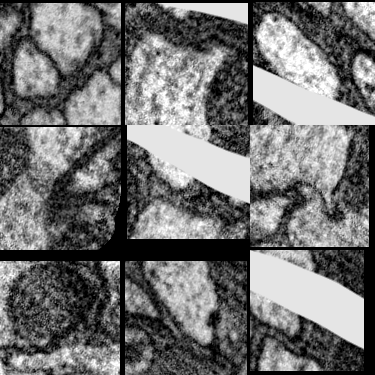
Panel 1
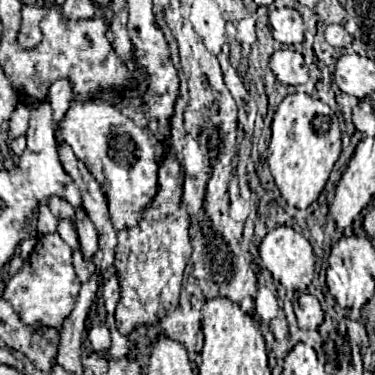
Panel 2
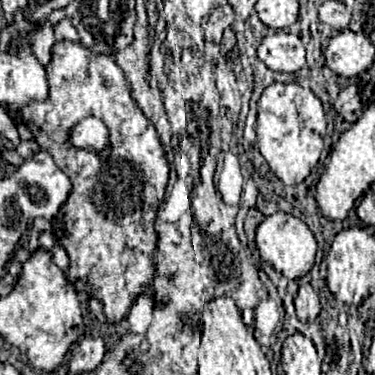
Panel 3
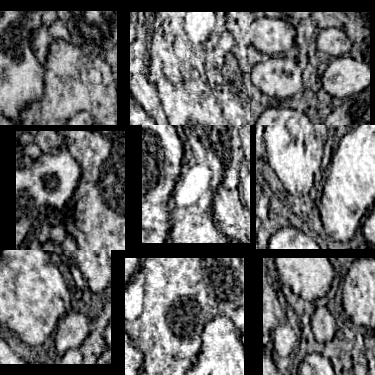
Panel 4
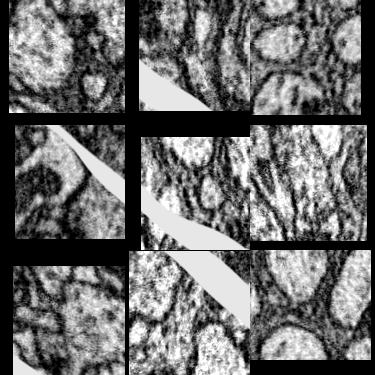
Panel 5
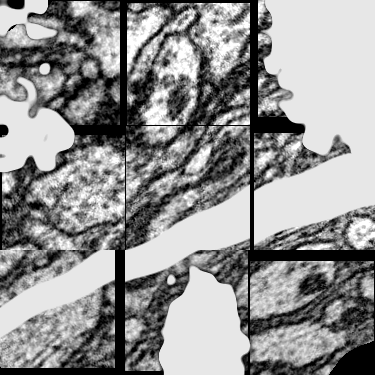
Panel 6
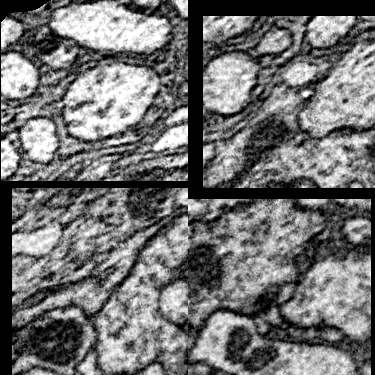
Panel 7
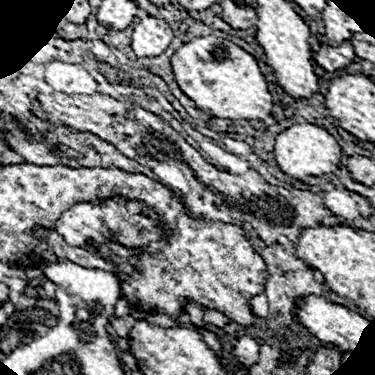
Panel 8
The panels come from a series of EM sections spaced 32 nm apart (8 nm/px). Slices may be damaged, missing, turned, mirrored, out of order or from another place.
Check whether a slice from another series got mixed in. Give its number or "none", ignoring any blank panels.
1

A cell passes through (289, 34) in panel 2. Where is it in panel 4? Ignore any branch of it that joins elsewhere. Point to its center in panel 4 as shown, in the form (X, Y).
(268, 35)

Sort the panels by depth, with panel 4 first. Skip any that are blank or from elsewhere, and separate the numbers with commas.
4, 3, 7, 5, 8, 6, 2

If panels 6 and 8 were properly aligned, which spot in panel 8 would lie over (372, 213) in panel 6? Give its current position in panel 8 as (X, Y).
(127, 37)

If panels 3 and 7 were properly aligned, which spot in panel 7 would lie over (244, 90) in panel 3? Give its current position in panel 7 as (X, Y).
(88, 159)

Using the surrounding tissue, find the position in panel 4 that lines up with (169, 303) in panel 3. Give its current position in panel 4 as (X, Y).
(161, 296)

